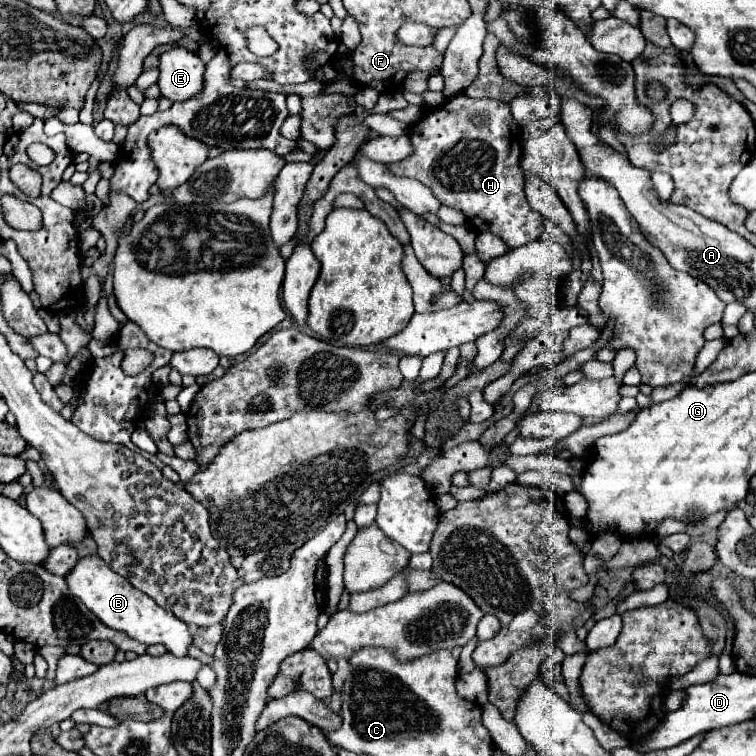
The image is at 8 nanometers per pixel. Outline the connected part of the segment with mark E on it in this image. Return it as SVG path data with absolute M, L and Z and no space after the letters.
M170 49L160 57L160 95L172 103L192 99L204 91L204 61L186 49Z

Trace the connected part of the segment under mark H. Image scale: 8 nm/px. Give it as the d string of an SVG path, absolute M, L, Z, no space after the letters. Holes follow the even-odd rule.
M458 95L448 99L436 109L428 109L418 123L408 129L414 153L402 163L392 163L388 169L398 177L412 177L422 181L432 189L434 197L448 207L462 209L472 223L474 231L490 231L506 239L506 243L516 249L528 241L536 241L544 233L544 217L530 209L524 199L524 179L518 167L522 153L522 129L510 113L510 105L494 99L470 99L468 95ZM474 117L482 117L480 125L474 123Z

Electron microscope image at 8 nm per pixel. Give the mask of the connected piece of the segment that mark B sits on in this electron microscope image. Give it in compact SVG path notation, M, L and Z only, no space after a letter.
M98 555L84 557L78 561L78 565L70 571L66 577L70 591L110 629L122 631L128 637L144 643L154 645L160 643L166 647L168 653L186 657L188 647L192 645L192 633L184 621L174 617L170 611L162 609L154 599L144 595L142 591L134 589L122 575L110 569L106 561L102 561Z

